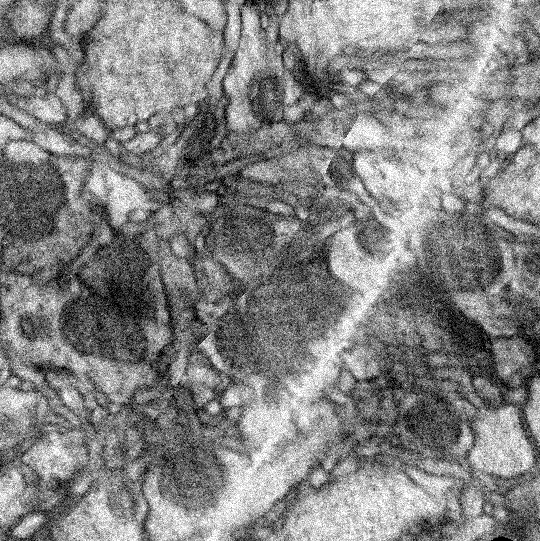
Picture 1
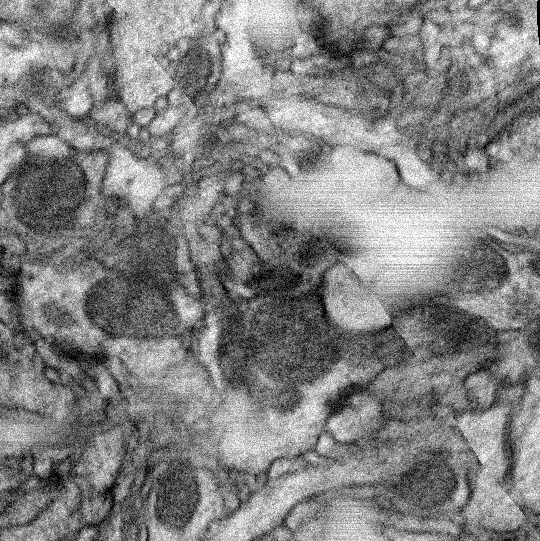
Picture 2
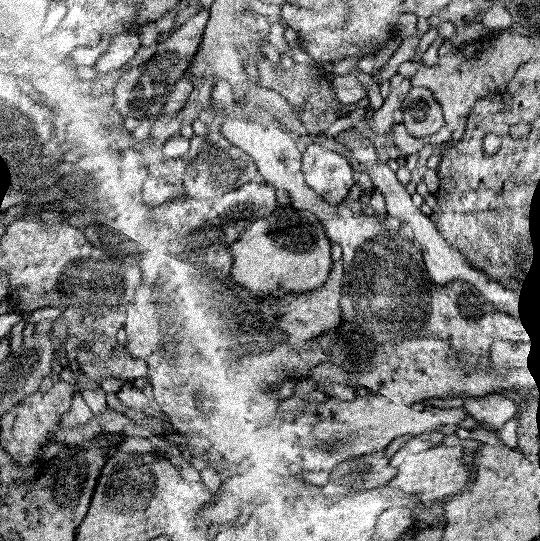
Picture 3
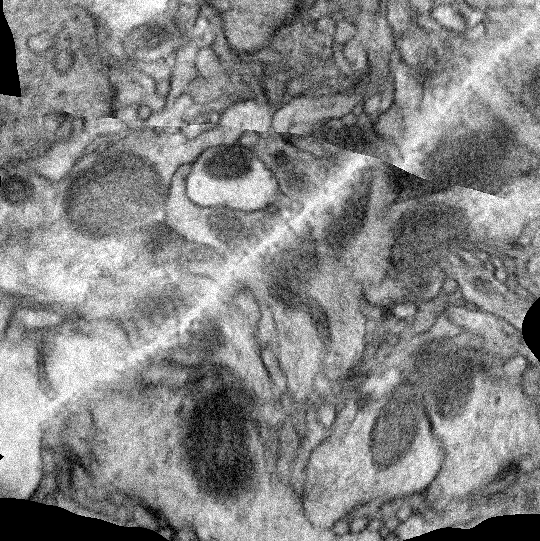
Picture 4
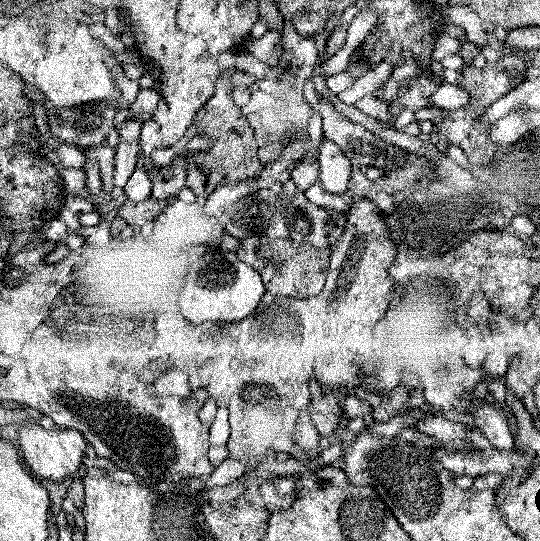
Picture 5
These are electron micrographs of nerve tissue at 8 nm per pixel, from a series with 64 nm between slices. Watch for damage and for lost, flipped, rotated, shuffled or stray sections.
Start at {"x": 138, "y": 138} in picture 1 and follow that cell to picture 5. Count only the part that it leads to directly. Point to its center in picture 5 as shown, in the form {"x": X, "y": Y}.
{"x": 369, "y": 106}

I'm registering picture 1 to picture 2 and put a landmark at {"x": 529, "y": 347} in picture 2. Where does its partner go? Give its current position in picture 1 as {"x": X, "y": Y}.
{"x": 524, "y": 355}

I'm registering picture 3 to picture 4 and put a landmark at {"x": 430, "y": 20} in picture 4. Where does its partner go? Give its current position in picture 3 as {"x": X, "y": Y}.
{"x": 141, "y": 55}

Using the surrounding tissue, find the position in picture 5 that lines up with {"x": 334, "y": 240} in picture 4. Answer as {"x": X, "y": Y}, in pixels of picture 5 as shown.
{"x": 319, "y": 322}

